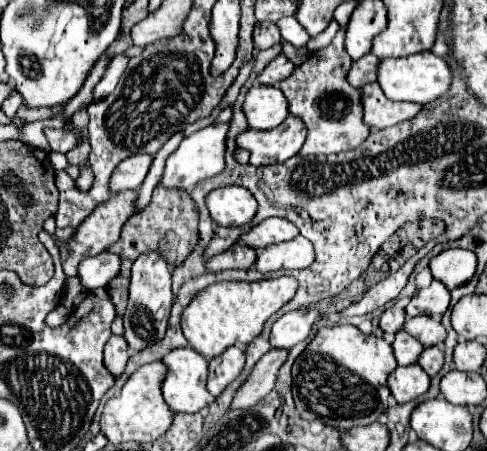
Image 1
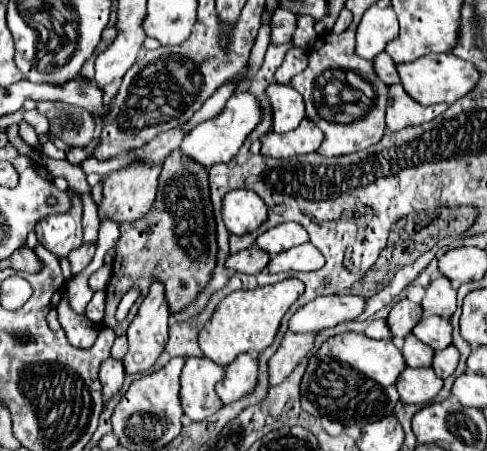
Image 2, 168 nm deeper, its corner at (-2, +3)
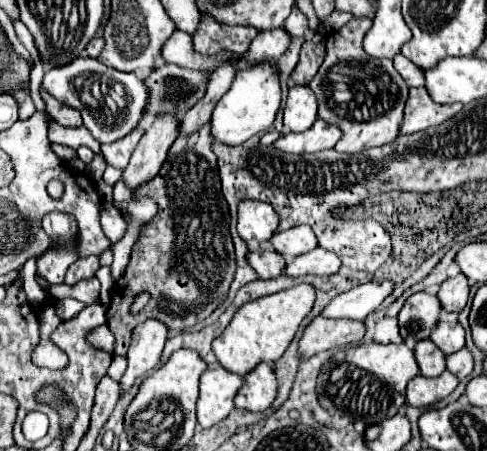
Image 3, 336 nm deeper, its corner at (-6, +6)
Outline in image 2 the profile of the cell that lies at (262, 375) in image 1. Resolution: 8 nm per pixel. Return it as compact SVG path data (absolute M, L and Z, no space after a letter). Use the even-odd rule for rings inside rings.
M285 333L285 339L269 361L271 387L279 385L295 369L295 365L299 365L299 361L313 349L315 337L317 333Z

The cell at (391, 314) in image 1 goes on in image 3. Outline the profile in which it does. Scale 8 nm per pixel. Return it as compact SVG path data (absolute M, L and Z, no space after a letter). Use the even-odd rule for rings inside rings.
M417 292L409 296L399 312L399 328L403 340L425 340L429 338L429 332L435 328L439 318L441 306L435 296L429 296L425 292Z

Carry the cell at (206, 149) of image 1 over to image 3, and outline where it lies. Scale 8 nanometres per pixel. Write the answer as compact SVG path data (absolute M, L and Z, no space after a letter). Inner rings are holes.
M259 64L245 72L239 72L235 76L235 82L231 84L231 90L217 102L211 114L213 140L227 146L243 144L245 140L249 140L259 132L265 132L273 124L279 104L281 104L281 88L273 64Z

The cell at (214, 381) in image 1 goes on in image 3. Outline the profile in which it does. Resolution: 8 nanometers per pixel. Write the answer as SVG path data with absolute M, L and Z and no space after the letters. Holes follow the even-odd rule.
M261 362L243 378L241 390L235 394L235 406L251 412L261 412L271 406L277 394L277 380L271 364Z

